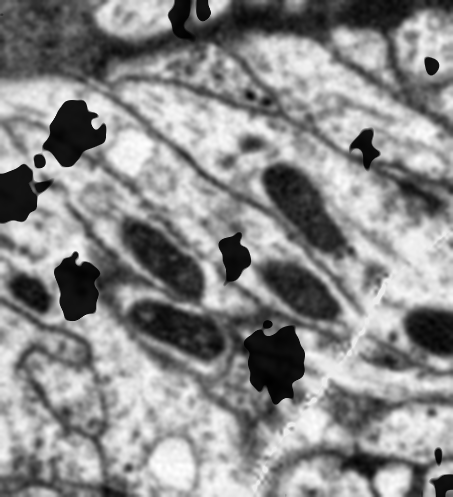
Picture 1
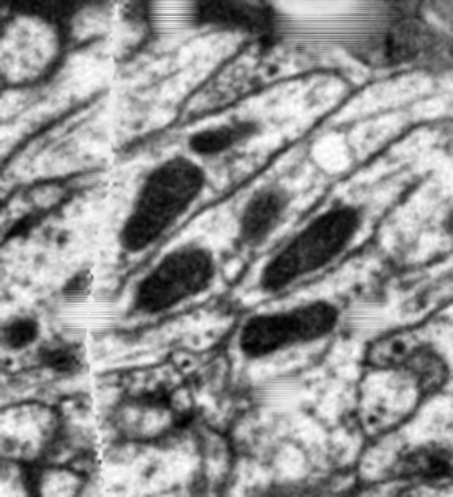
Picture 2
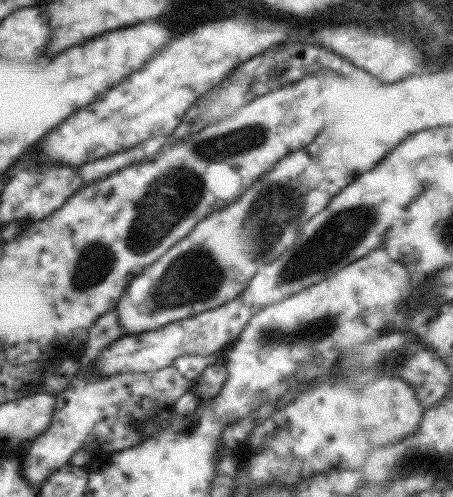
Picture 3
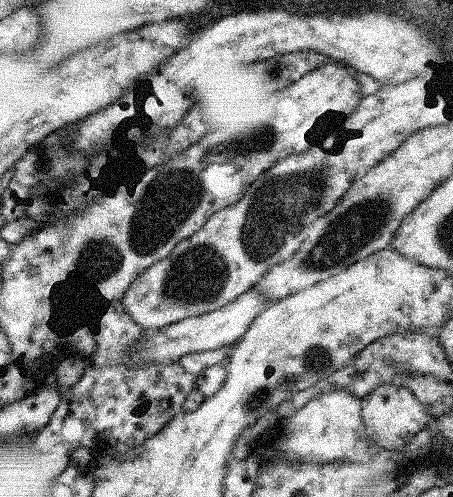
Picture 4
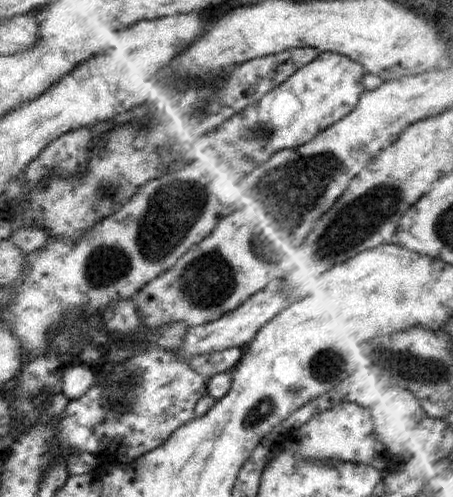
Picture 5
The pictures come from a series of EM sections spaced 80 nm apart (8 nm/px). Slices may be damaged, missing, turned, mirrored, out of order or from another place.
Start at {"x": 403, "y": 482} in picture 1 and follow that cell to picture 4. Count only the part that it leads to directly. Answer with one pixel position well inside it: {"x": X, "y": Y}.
{"x": 66, "y": 496}

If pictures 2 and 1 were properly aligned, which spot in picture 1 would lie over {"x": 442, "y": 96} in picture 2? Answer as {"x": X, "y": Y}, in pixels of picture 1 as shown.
{"x": 16, "y": 97}

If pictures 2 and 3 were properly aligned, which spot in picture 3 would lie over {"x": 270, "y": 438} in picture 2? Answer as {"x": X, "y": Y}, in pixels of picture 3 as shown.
{"x": 270, "y": 445}

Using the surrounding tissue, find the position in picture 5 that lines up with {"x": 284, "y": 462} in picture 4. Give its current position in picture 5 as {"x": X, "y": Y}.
{"x": 289, "y": 469}

